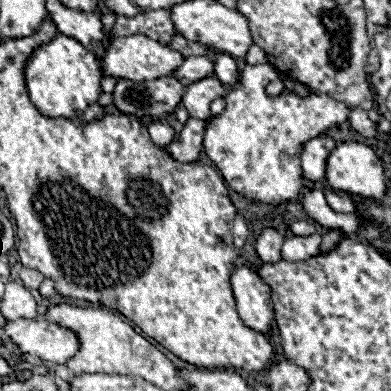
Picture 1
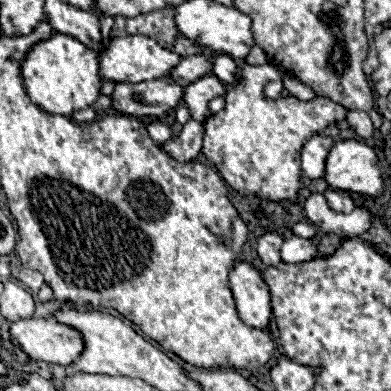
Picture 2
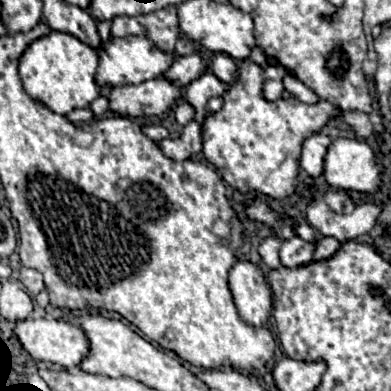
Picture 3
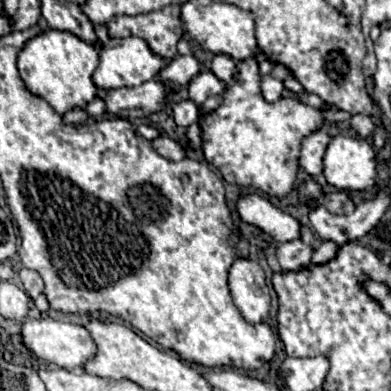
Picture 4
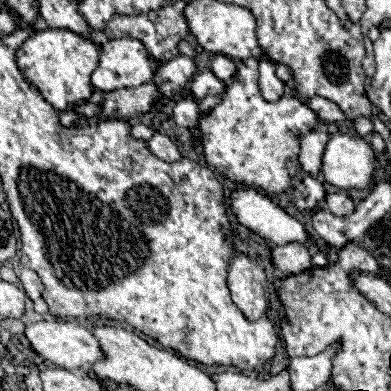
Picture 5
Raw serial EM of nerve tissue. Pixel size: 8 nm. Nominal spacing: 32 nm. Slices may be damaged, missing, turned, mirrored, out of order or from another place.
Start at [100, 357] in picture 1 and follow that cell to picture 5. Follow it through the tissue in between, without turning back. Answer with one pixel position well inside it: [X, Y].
[128, 360]

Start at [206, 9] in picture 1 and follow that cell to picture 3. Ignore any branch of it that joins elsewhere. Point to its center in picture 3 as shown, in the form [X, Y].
[220, 28]

